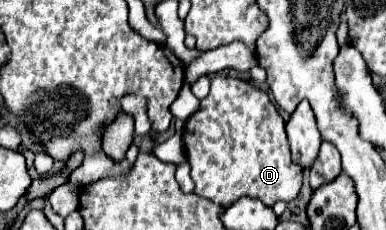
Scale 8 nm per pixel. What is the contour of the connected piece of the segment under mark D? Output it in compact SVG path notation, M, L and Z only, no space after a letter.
M212 76L210 94L200 102L200 108L186 120L182 132L184 148L188 164L192 166L192 180L194 180L194 194L206 200L212 200L220 206L230 206L234 200L248 196L258 198L266 206L274 206L274 202L284 200L290 202L298 196L302 186L302 168L292 164L288 140L284 132L284 120L278 114L276 106L270 102L268 94L254 88L248 82L228 76Z

